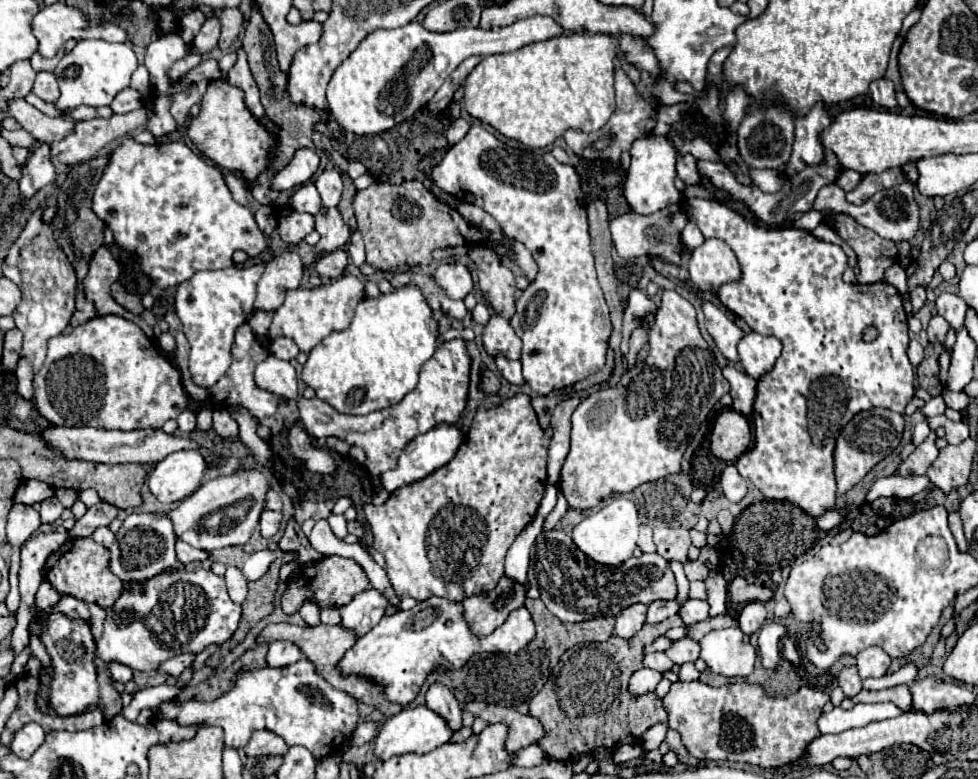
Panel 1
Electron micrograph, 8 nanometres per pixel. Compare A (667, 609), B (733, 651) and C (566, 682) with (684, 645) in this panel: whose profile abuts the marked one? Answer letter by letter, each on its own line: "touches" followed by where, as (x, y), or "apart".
A: apart
B: touches (700, 649)
C: touches (693, 639)

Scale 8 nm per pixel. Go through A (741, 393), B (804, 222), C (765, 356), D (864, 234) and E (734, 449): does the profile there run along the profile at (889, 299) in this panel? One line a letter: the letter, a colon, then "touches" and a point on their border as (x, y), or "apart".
A: touches (754, 399)
B: touches (801, 229)
C: touches (780, 351)
D: touches (871, 283)
E: touches (752, 428)

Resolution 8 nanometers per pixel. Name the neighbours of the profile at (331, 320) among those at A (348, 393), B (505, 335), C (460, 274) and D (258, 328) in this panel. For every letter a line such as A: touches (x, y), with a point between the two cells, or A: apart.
A: touches (338, 330)
B: apart
C: apart
D: touches (270, 323)

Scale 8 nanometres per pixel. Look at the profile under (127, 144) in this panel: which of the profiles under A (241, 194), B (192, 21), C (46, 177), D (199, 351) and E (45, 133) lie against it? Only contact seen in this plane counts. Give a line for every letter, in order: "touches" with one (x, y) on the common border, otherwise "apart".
A: touches (231, 193)
B: apart
C: apart
D: touches (201, 270)
E: apart

